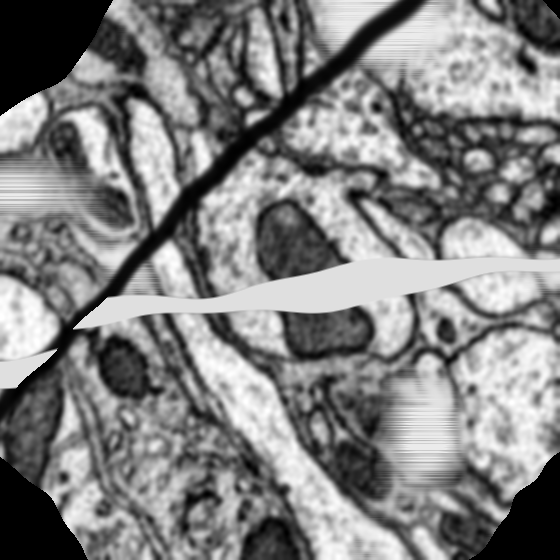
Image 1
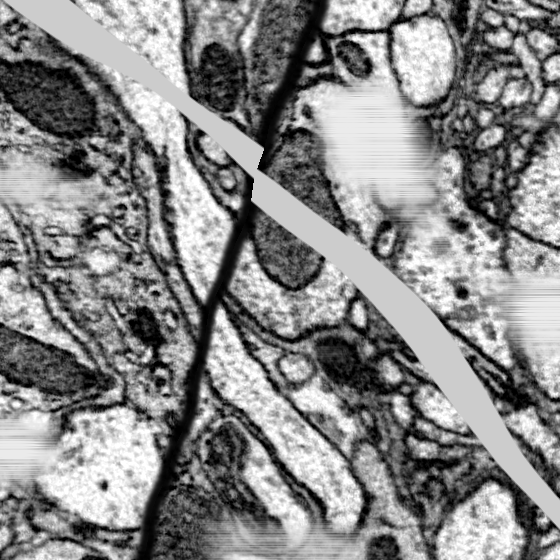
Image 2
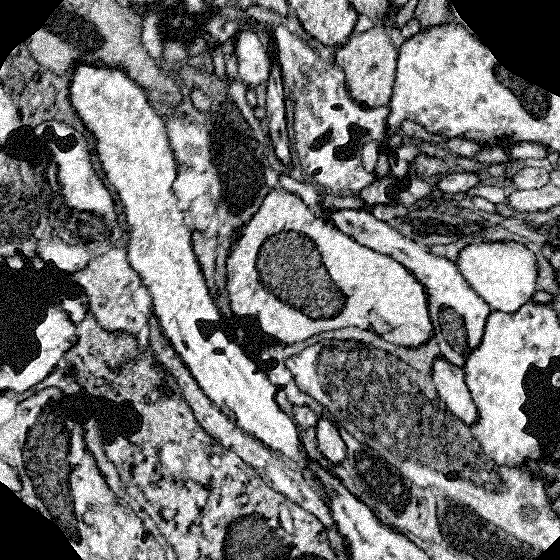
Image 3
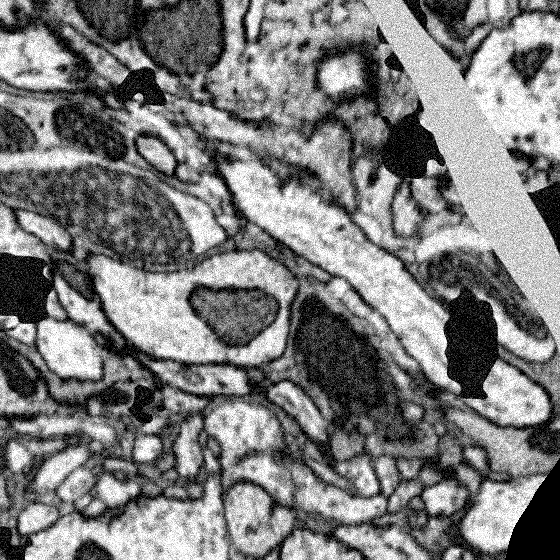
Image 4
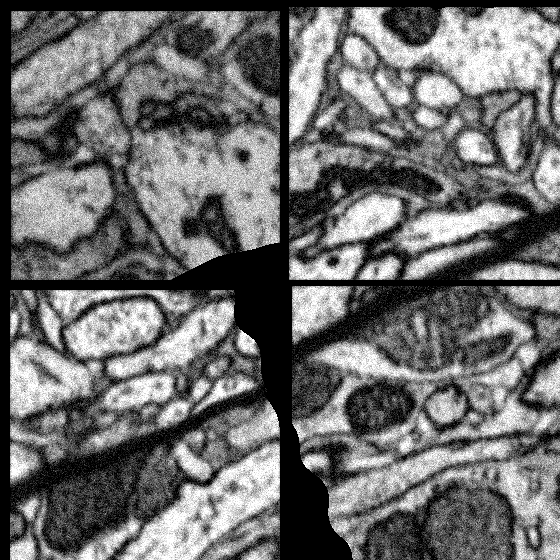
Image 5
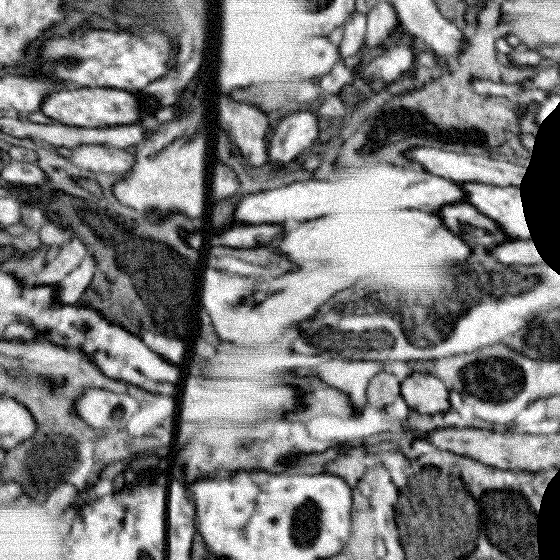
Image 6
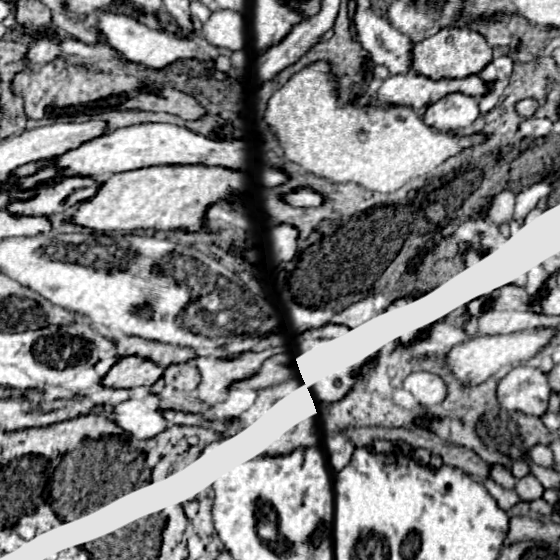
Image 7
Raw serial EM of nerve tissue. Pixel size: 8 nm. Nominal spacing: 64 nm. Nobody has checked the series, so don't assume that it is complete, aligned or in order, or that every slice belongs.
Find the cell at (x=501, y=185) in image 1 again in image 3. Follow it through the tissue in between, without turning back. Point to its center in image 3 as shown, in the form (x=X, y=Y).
(x=532, y=201)

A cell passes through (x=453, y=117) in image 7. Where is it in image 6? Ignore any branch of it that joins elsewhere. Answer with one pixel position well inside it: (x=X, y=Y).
(x=96, y=159)

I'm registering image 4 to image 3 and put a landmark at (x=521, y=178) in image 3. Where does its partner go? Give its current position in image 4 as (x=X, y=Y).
(x=89, y=480)

